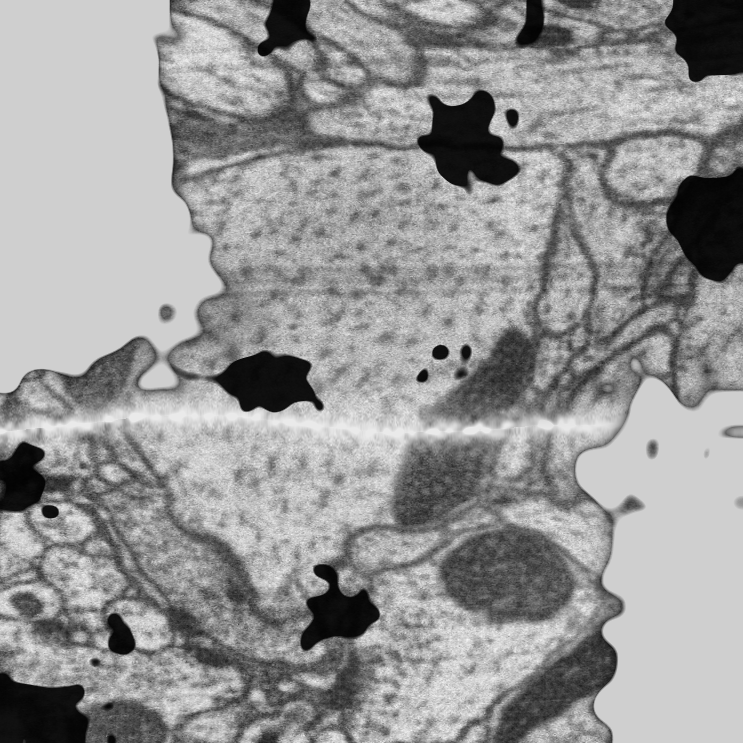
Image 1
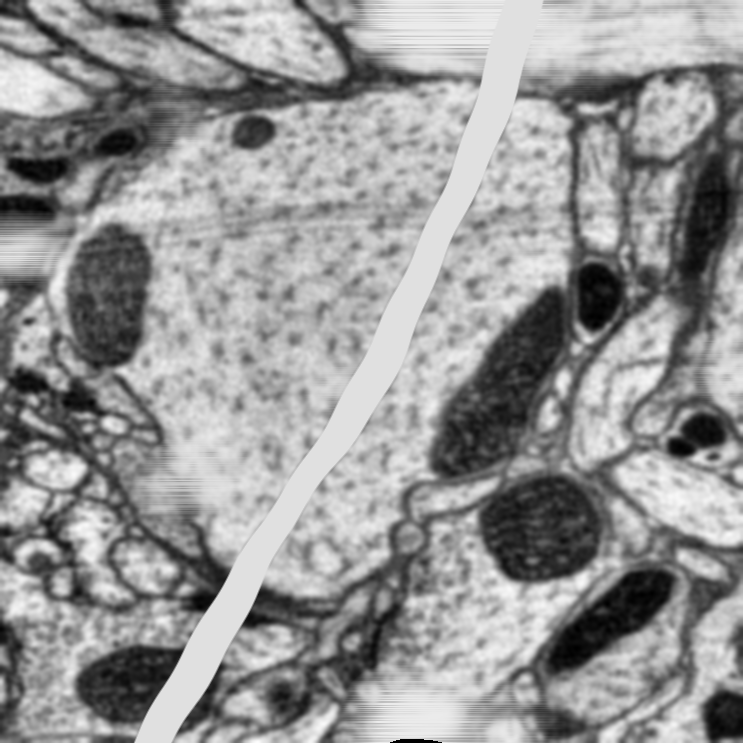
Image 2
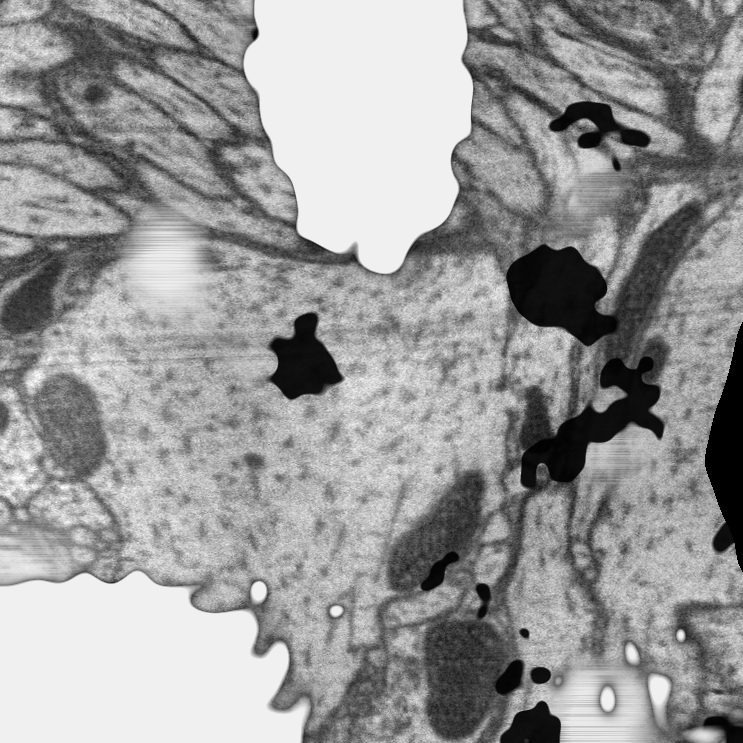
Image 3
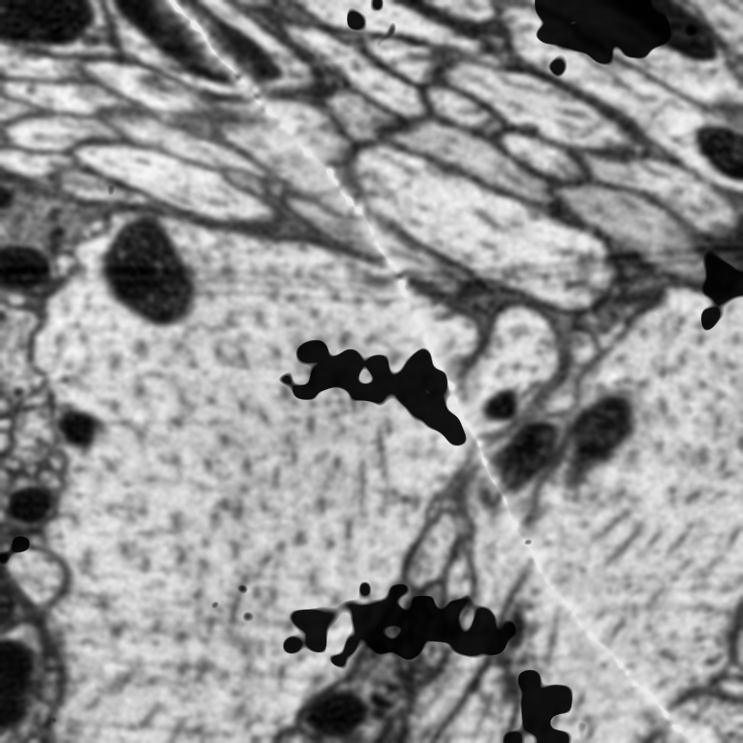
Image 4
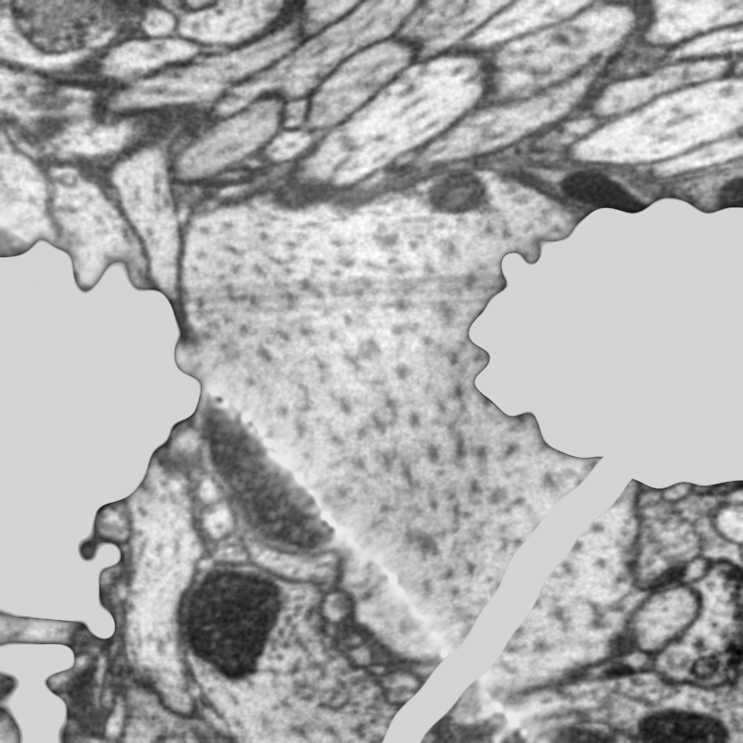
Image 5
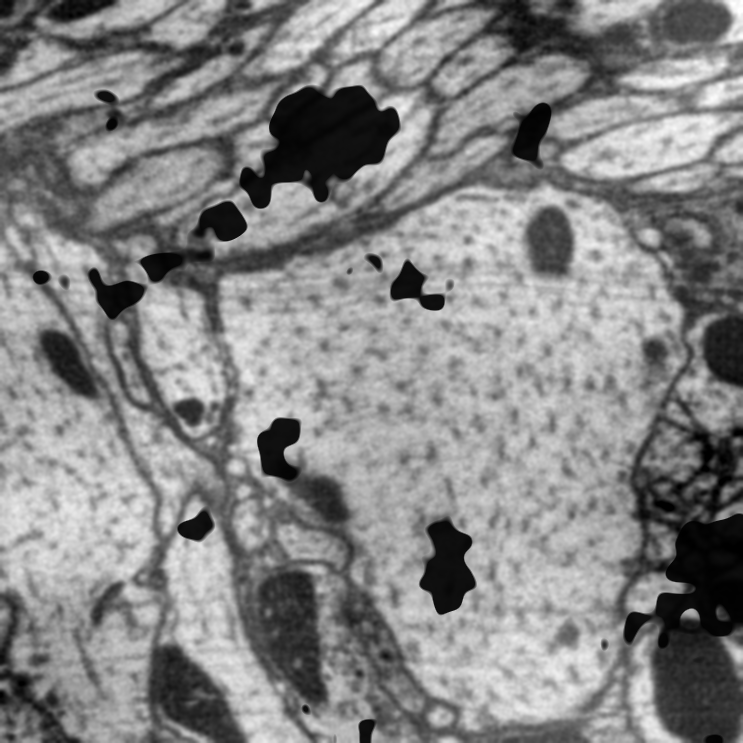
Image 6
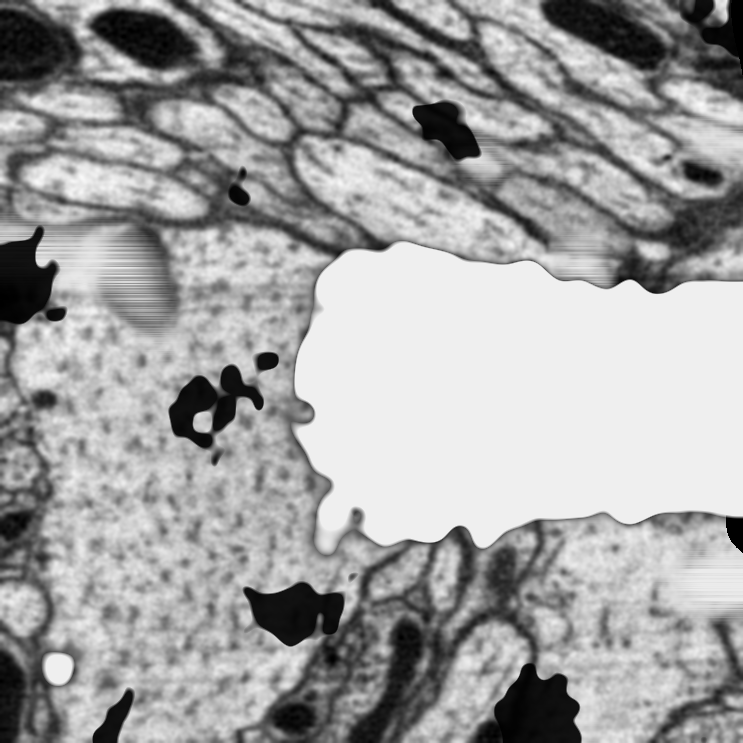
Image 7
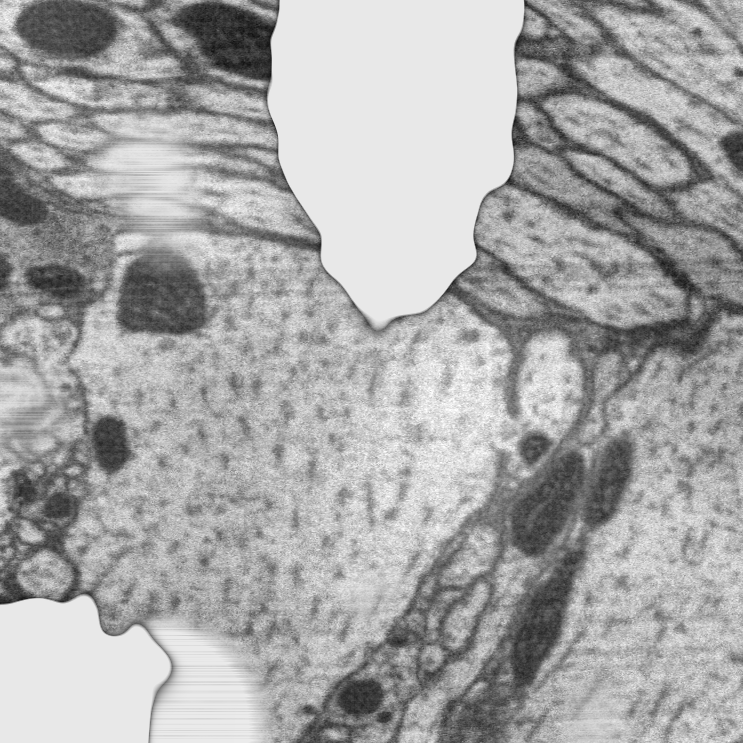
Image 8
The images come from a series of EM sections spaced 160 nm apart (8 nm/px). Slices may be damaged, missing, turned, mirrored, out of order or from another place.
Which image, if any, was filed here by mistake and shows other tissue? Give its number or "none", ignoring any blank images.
none

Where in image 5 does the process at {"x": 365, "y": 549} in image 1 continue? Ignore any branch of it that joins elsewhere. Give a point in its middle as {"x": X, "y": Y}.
{"x": 323, "y": 569}

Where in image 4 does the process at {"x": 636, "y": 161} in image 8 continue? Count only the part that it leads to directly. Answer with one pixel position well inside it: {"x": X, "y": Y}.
{"x": 529, "y": 103}

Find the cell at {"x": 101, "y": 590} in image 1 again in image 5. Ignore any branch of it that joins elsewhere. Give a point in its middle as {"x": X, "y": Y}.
{"x": 715, "y": 634}

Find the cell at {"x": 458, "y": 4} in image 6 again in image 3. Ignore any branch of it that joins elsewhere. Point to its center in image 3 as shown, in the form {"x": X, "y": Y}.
{"x": 133, "y": 16}

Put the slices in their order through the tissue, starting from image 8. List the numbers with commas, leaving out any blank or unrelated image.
8, 4, 7, 6, 3, 5, 2, 1

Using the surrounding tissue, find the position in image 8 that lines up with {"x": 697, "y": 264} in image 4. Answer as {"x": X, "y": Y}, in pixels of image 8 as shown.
{"x": 732, "y": 274}

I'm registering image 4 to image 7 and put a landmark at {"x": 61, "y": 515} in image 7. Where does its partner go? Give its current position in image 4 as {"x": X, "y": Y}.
{"x": 85, "y": 494}

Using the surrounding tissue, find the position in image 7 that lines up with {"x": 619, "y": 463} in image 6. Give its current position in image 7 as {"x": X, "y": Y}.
{"x": 72, "y": 478}

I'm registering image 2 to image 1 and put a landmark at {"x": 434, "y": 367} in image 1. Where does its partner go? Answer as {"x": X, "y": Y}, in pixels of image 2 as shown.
{"x": 480, "y": 311}

